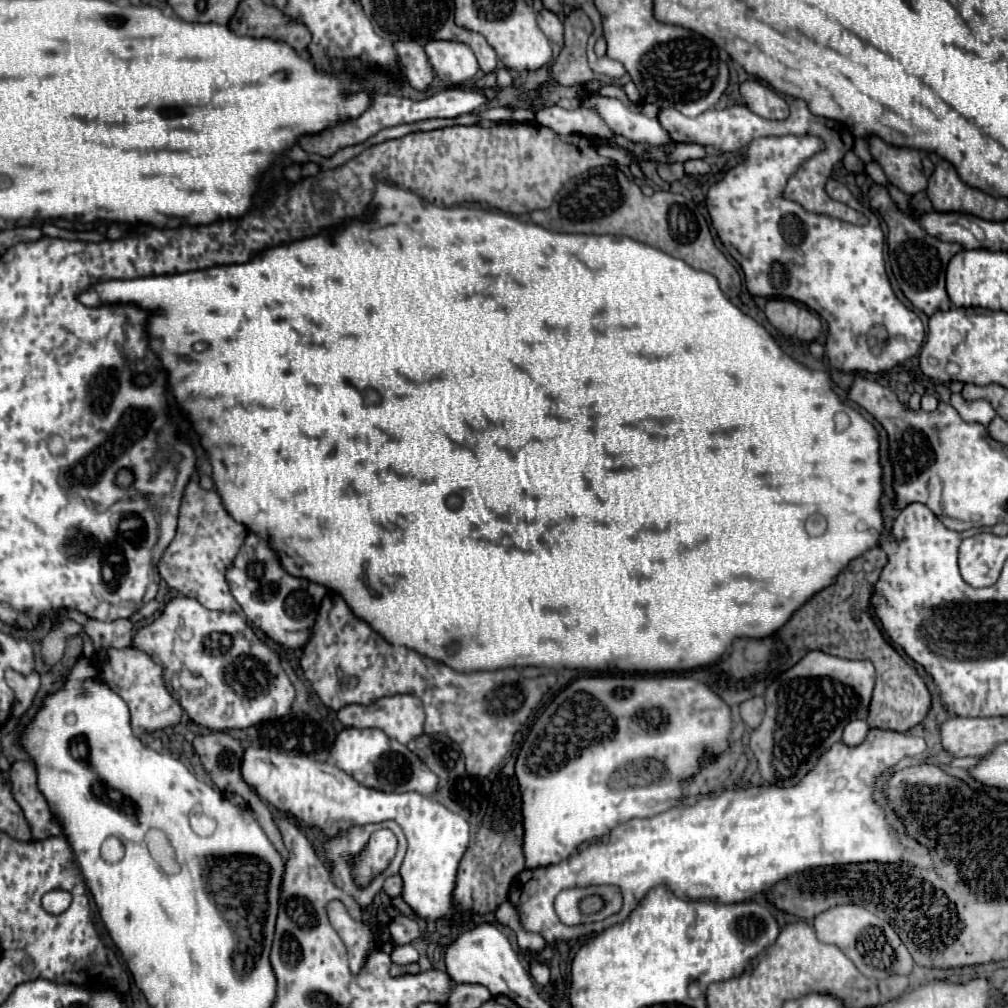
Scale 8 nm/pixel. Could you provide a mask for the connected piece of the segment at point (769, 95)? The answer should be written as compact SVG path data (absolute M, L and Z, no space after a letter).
M749 79L741 85L741 97L745 99L745 105L763 119L787 119L789 107L785 99L775 93L769 85L763 85L757 79Z

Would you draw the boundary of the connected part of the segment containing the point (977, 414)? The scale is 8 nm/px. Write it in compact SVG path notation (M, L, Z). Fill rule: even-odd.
M959 393L951 395L951 407L969 423L983 423L987 425L997 413L993 411L993 407L989 405L989 401L965 401Z

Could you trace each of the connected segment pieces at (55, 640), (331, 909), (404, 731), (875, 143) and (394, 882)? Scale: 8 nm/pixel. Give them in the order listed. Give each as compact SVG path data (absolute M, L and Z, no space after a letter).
M61 617L61 623L55 625L51 629L51 633L43 639L41 643L41 659L47 667L53 667L55 663L59 663L63 659L63 651L65 651L65 637L67 635L81 634L84 632L81 625L67 619L67 617Z
M337 899L327 905L327 915L329 915L333 929L339 933L339 937L343 939L347 947L351 973L359 973L369 953L377 949L377 941L379 941L377 925L387 925L391 921L391 915L377 913L377 915L369 915L363 921L357 921L349 915L345 905Z
M393 695L393 697L383 697L375 705L347 705L337 713L339 721L345 727L357 727L357 729L367 729L367 727L377 727L387 733L387 737L407 745L409 741L417 739L423 735L423 723L425 723L425 711L423 703L419 697L413 695Z
M879 137L869 139L869 151L871 157L883 167L887 181L905 195L915 195L927 187L919 151L887 145Z
M391 875L385 879L383 883L383 891L389 895L389 897L397 897L401 893L401 879L399 875Z

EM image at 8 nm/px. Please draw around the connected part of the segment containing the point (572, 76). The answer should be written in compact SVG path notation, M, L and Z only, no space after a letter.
M573 9L565 17L565 47L553 63L553 77L561 85L579 85L597 79L587 65L587 39L593 33L591 19L581 11Z

